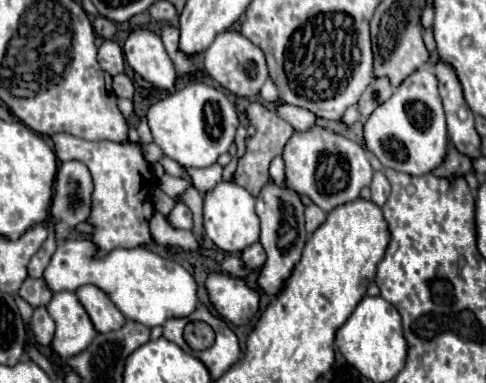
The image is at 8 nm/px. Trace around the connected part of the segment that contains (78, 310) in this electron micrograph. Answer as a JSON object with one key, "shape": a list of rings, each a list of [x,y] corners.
{"shape":[[[60,291],[52,295],[48,303],[48,313],[56,323],[56,335],[52,339],[52,349],[60,355],[60,359],[70,359],[84,351],[88,343],[96,337],[96,329],[78,301],[76,293]]]}

